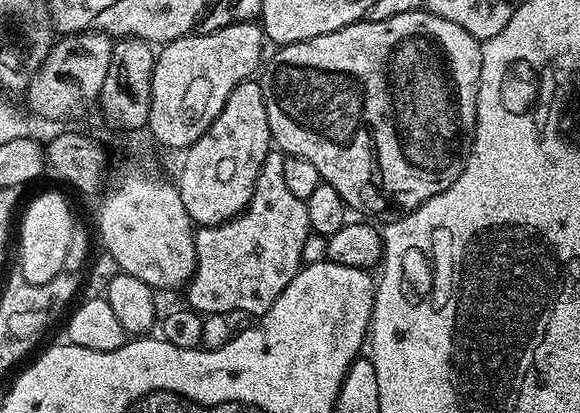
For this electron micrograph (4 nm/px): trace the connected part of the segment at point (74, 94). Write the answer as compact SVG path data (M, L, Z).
M81 31L58 38L27 86L25 98L30 109L47 121L63 121L83 114L102 91L114 44L112 36L103 31Z

